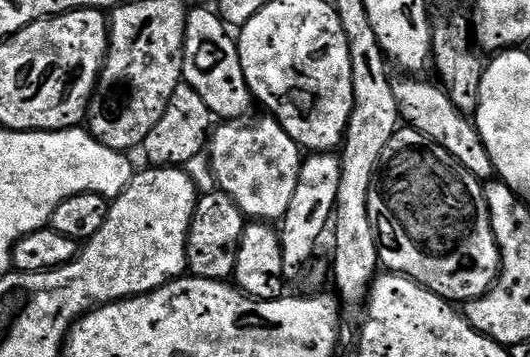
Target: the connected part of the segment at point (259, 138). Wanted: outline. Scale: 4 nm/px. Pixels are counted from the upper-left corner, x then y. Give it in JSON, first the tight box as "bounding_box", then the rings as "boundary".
{"bounding_box":[209,116,304,224],"boundary":[[[263,116],[260,122],[250,122],[223,124],[212,133],[209,139],[211,173],[218,189],[228,194],[248,219],[275,224],[285,217],[293,204],[304,155],[289,132],[274,118]]]}

